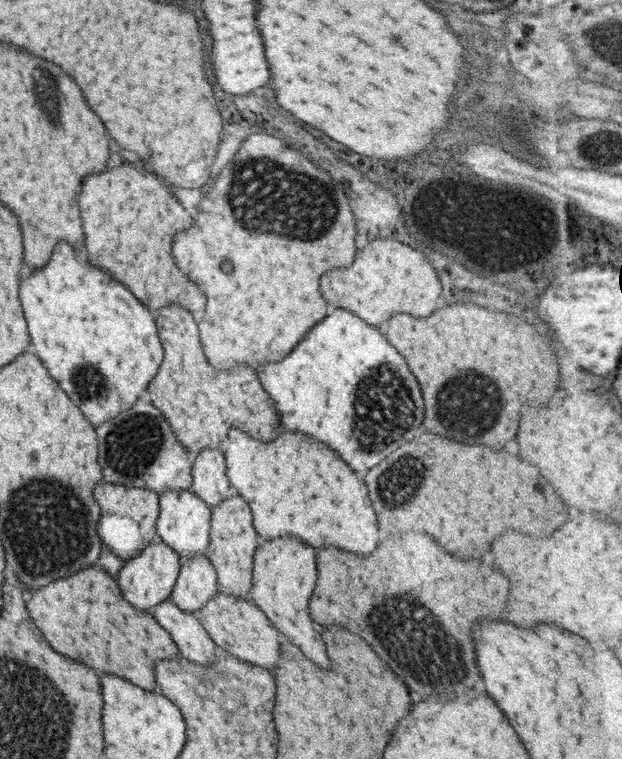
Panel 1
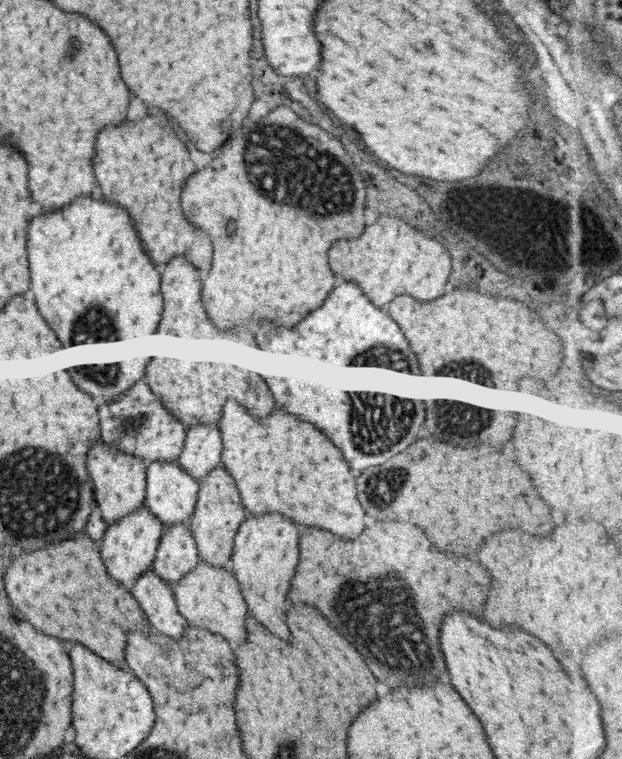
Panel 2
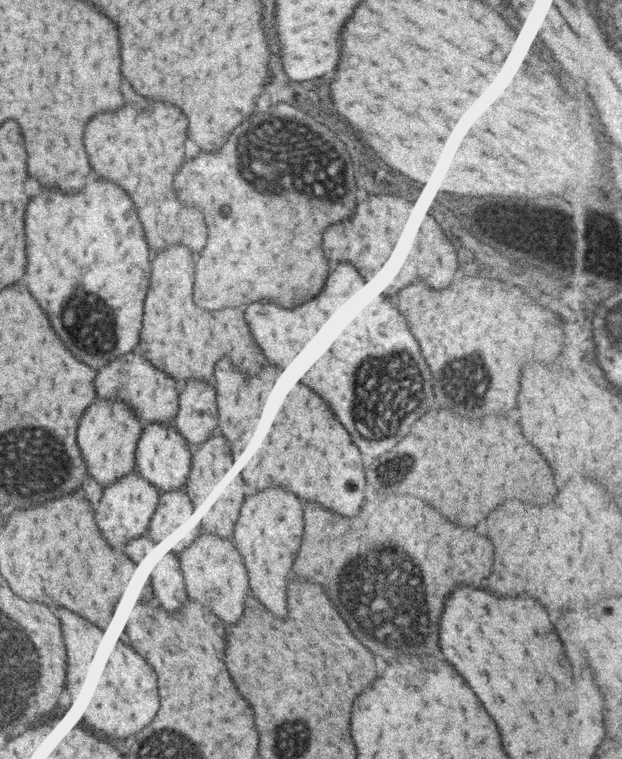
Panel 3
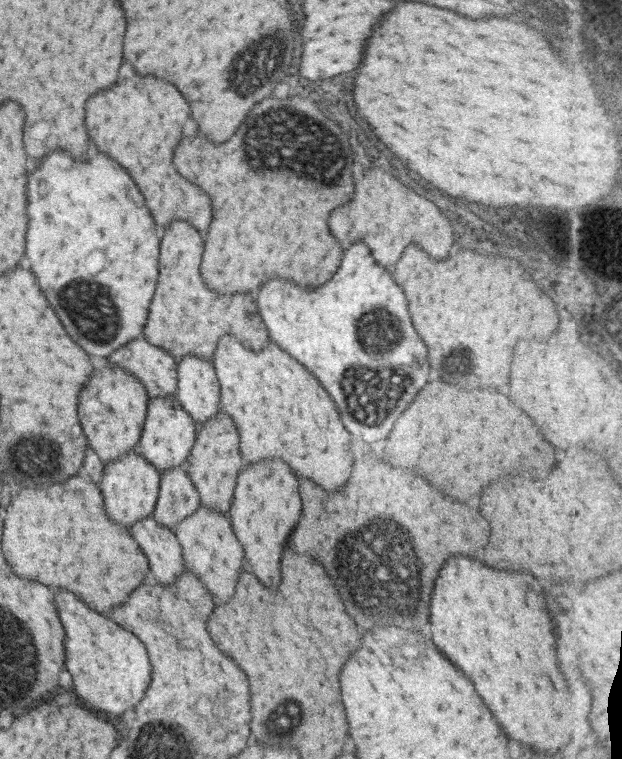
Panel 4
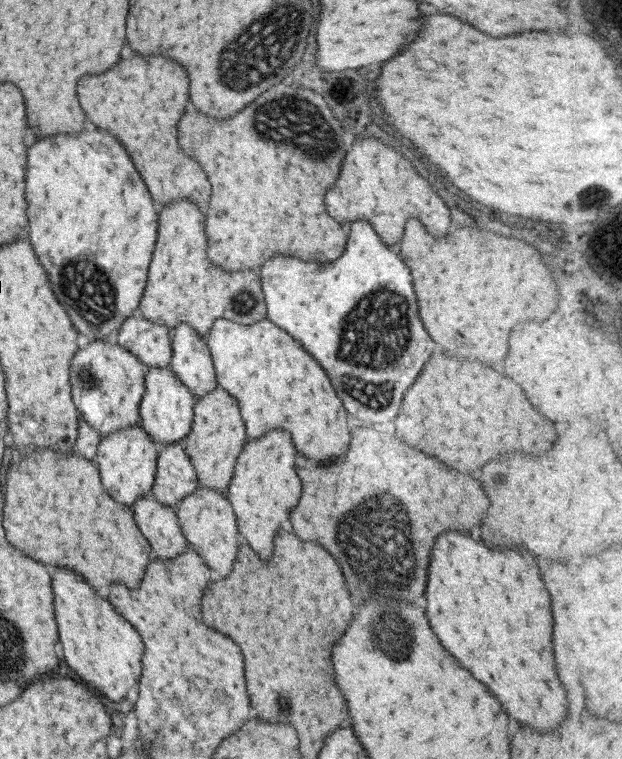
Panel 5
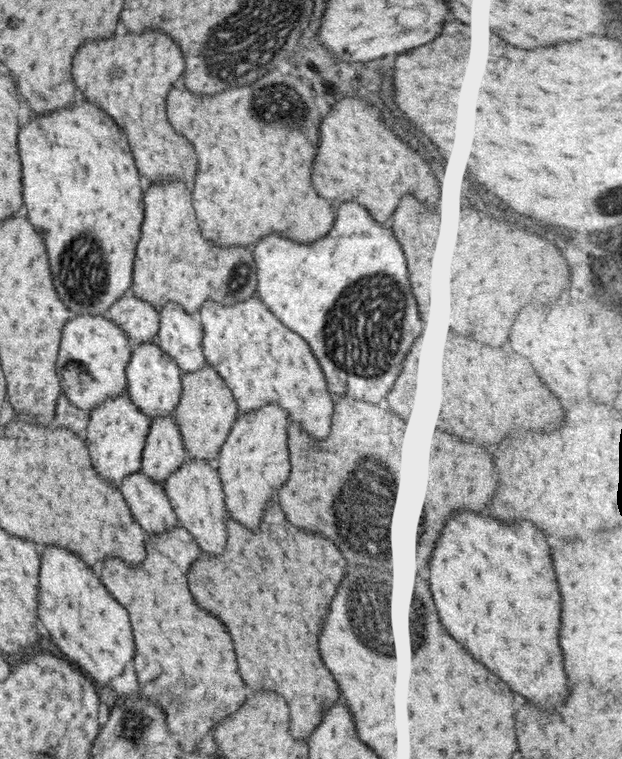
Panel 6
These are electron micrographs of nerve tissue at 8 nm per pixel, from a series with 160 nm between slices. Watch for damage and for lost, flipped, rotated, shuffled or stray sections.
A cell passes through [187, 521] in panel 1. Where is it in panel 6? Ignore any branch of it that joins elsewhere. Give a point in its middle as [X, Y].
[152, 379]

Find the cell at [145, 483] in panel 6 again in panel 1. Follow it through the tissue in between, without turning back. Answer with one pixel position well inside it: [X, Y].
[193, 644]

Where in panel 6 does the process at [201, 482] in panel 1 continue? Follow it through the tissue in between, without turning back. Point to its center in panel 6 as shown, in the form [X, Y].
[179, 334]

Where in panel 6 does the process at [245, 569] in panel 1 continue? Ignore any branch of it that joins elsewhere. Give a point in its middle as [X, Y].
[205, 413]

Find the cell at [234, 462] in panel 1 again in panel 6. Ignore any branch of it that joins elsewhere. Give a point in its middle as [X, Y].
[262, 361]

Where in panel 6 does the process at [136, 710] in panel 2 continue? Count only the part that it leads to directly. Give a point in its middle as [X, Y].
[93, 630]

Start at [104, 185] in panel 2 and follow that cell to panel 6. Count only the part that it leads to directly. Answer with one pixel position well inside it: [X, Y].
[129, 76]

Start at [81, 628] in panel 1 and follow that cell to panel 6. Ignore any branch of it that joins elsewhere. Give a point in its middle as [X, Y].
[46, 492]

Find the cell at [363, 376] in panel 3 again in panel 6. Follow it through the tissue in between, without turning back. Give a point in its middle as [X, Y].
[349, 296]

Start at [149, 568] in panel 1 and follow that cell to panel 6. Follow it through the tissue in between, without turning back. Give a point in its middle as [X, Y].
[117, 433]

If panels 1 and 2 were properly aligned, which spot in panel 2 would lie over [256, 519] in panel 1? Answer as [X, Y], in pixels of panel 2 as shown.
[244, 519]

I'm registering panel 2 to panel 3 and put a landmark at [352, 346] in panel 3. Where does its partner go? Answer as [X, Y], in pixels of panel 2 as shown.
[346, 332]

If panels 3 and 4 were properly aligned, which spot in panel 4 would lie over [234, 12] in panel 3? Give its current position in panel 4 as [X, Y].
[236, 13]

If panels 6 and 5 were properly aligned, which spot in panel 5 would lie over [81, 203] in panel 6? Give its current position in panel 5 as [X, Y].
[85, 203]

